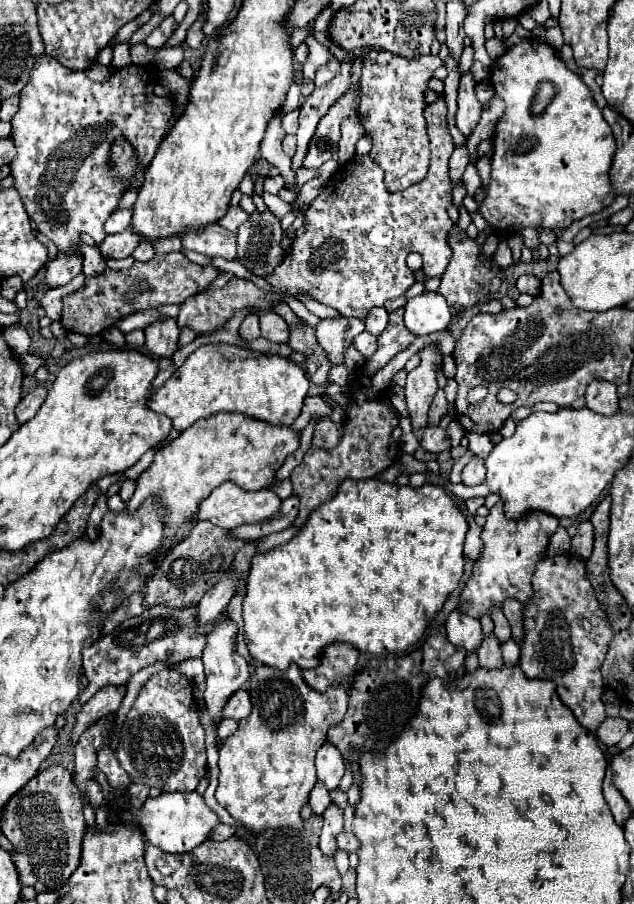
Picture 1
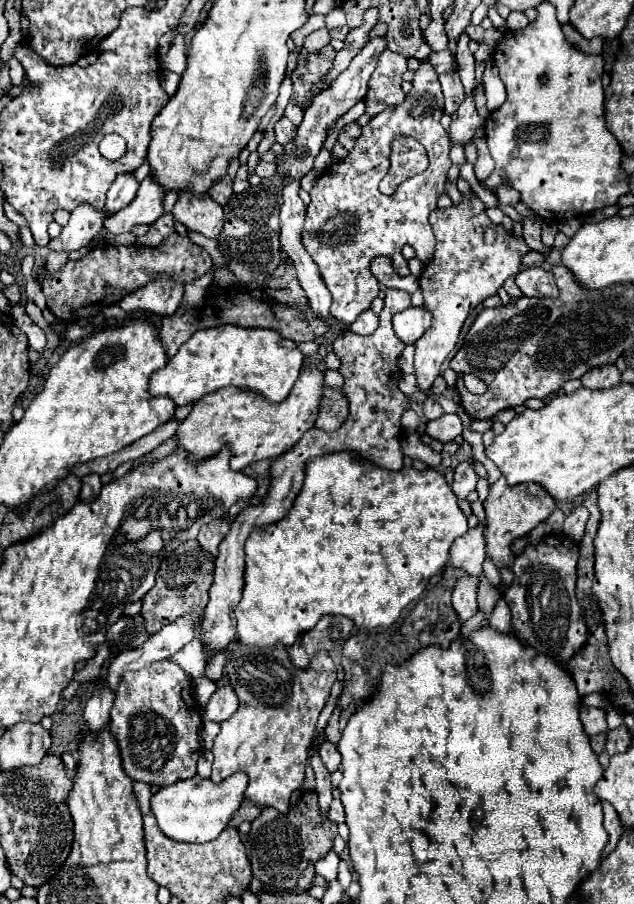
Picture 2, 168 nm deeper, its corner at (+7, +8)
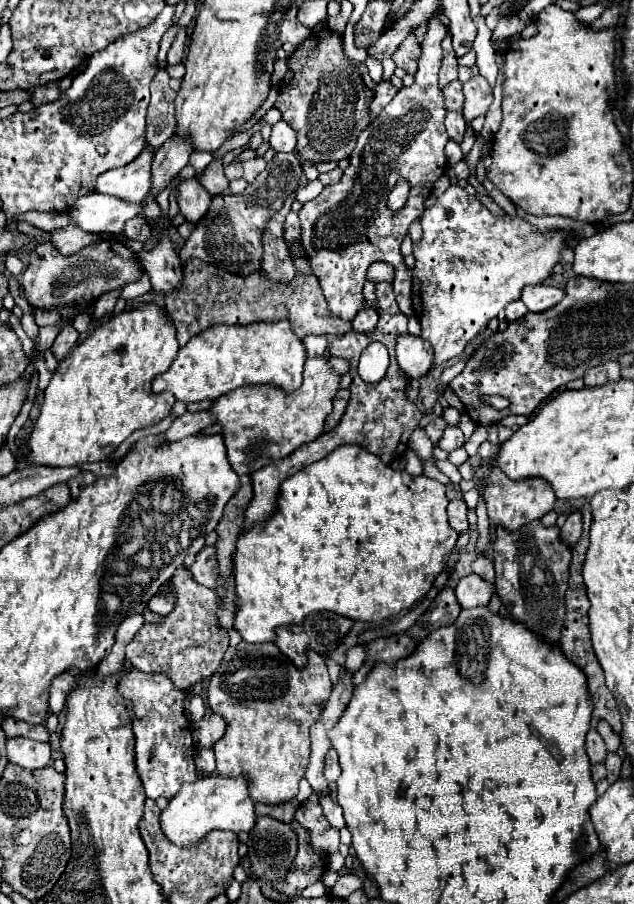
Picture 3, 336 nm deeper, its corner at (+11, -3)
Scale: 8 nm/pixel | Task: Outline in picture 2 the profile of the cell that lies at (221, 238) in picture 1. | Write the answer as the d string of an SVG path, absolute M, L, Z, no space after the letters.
M180 193L172 215L186 225L186 229L198 231L206 237L218 237L224 225L224 211L210 197L192 197L192 193Z

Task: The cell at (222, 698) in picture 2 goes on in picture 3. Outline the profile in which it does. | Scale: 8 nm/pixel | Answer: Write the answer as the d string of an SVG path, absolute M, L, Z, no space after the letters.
M208 712L202 720L194 722L192 726L192 734L196 736L196 746L200 748L210 748L226 730L226 720L216 714L216 712Z

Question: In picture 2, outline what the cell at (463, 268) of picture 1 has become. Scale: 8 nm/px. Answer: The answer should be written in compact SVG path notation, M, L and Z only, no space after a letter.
M472 193L470 197L462 197L460 203L452 203L446 209L434 209L430 213L430 225L432 225L432 231L436 237L436 249L434 249L432 259L424 265L424 271L418 279L418 283L424 293L424 309L432 313L432 325L414 343L416 345L414 367L416 367L418 385L422 389L430 389L432 381L440 375L444 359L450 355L450 351L454 351L454 347L458 343L458 335L460 335L460 329L462 329L466 317L484 299L488 299L490 295L496 295L508 277L514 277L516 273L520 273L522 257L530 251L530 247L524 243L524 239L514 237L514 233L508 231L504 225L496 225L488 219L486 205L480 201L480 197L476 193Z

